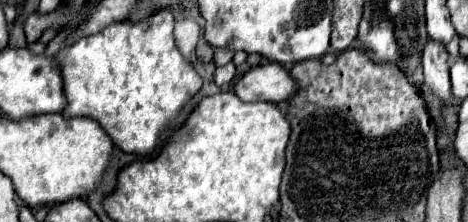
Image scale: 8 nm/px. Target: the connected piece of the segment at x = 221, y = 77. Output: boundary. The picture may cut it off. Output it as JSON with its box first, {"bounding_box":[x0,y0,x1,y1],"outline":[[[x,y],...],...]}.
{"bounding_box":[214,62,234,86],"outline":[[[232,62],[226,64],[226,66],[216,68],[216,72],[214,72],[214,82],[216,82],[218,86],[226,86],[232,78],[234,78],[234,64],[232,64]]]}

